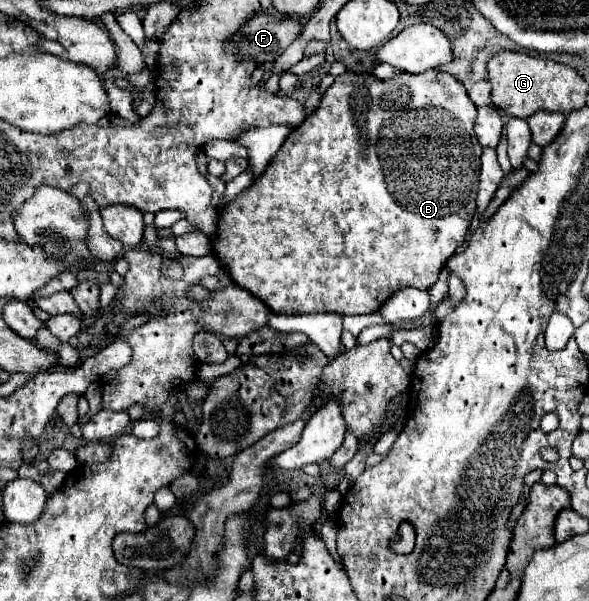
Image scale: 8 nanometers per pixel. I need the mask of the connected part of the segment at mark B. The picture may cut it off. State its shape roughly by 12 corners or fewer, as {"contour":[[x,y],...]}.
{"contour":[[345,72],[219,214],[275,314],[371,314],[463,246],[477,108]]}

